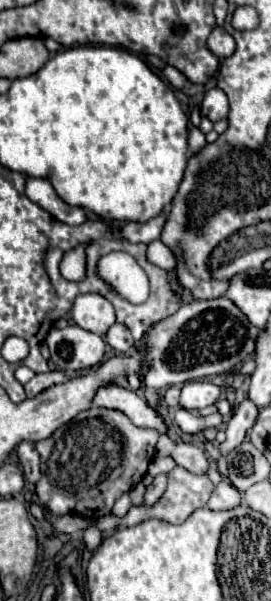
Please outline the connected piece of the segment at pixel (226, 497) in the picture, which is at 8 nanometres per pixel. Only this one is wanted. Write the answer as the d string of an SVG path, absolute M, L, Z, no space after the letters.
M223 480L217 484L213 496L207 502L209 510L231 510L237 508L241 504L241 494L237 492L235 486L231 486L231 482Z

